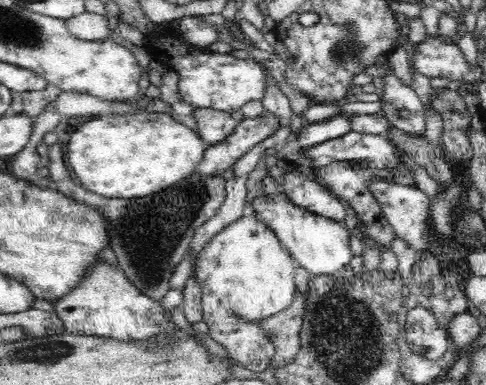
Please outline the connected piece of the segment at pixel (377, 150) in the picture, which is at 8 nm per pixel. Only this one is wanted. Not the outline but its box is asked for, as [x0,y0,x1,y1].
[300,131,397,167]

